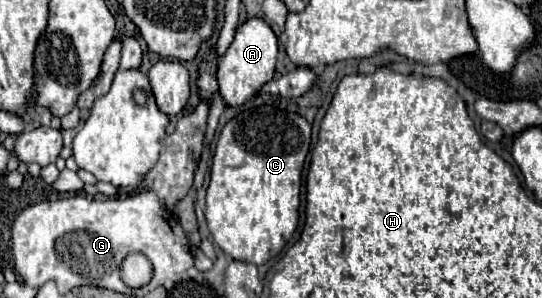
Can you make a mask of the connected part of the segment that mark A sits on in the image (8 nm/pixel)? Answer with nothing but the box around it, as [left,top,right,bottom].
[218,16,278,106]

